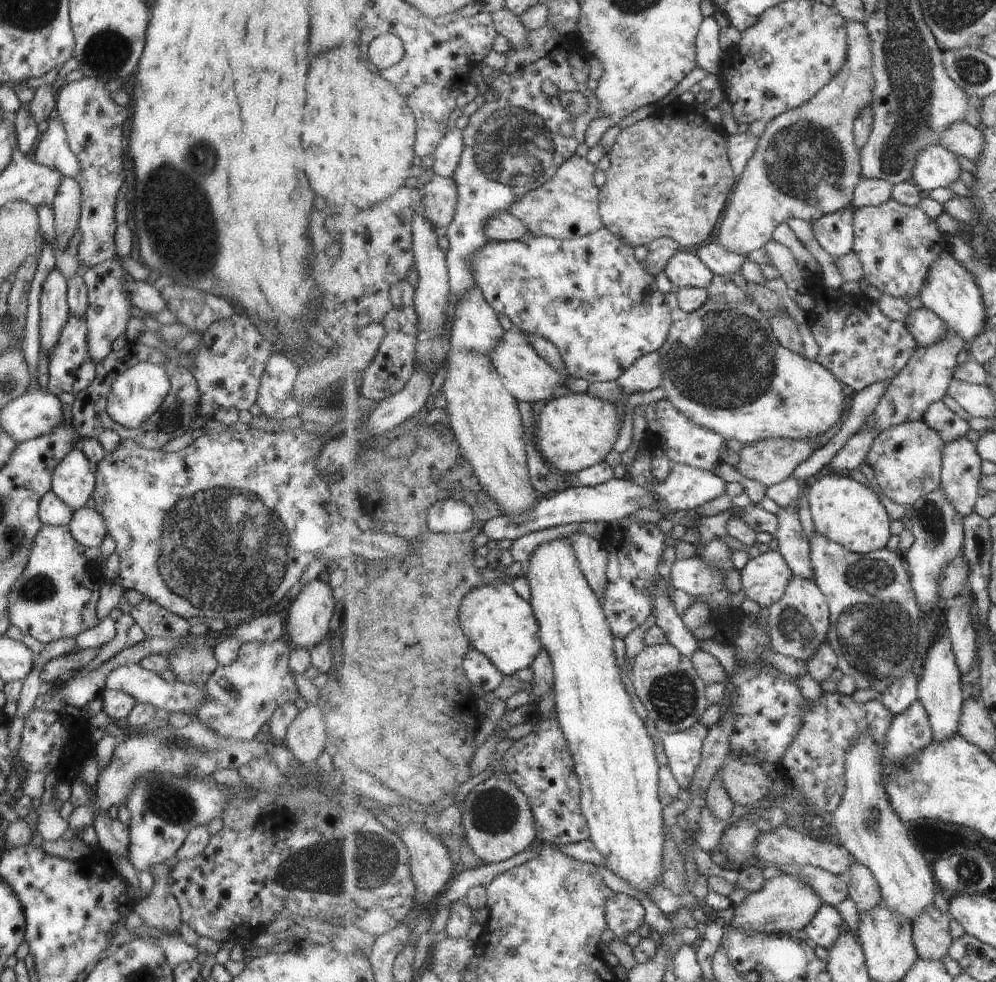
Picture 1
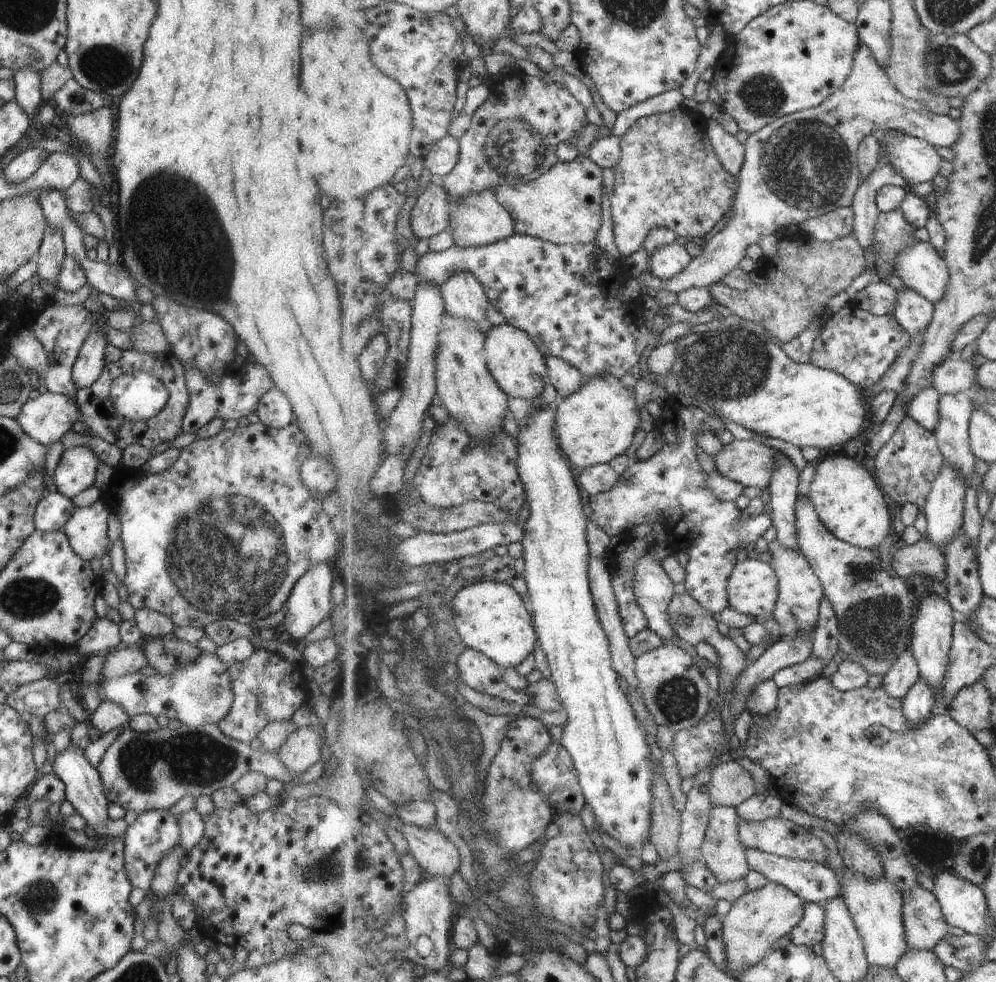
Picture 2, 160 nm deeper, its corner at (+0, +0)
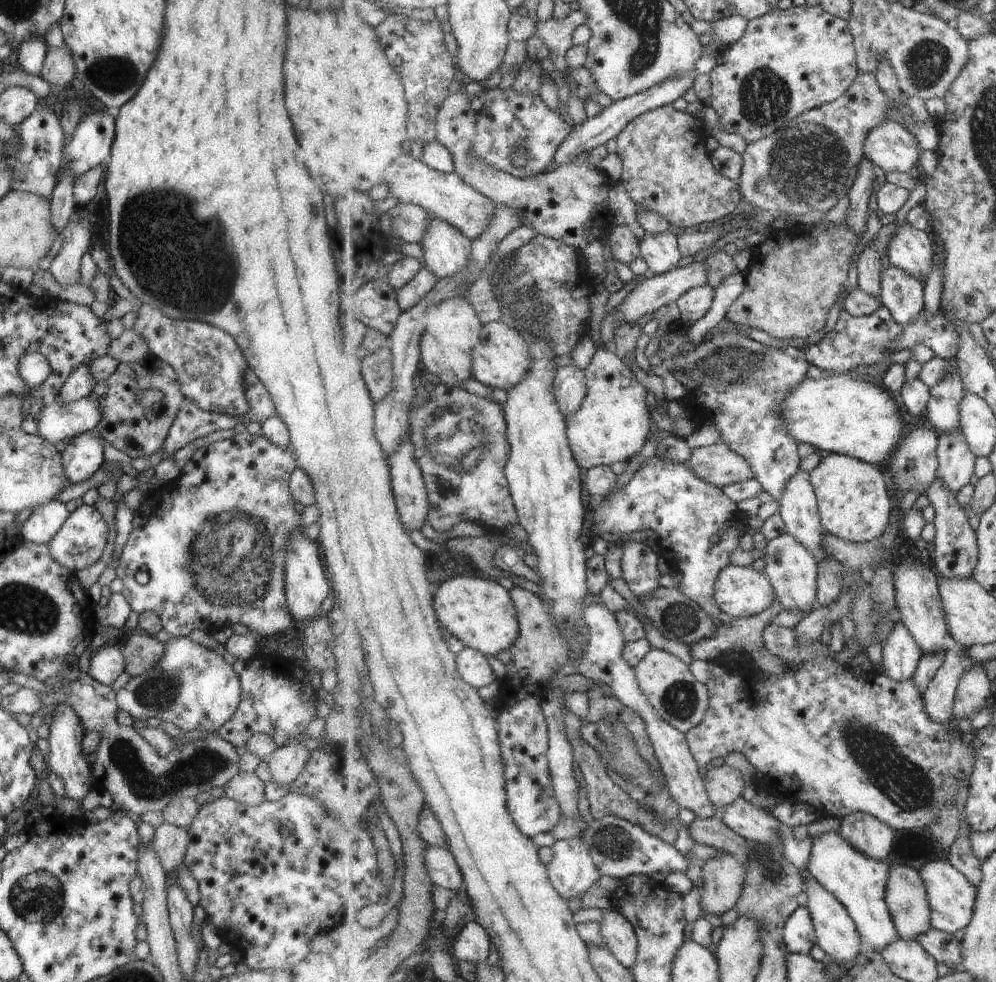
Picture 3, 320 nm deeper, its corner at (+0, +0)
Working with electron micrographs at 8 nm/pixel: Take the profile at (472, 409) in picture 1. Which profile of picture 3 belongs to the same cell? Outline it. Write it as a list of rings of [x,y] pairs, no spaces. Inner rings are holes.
[[[454,297],[441,302],[429,312],[426,328],[426,333],[421,338],[423,371],[437,376],[441,383],[451,388],[463,388],[465,381],[475,380],[473,350],[483,334],[483,324],[468,300]]]

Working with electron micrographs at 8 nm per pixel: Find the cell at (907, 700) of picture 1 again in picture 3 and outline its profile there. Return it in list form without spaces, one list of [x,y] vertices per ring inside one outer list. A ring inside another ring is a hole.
[[[902,620],[891,629],[882,647],[882,654],[883,672],[897,682],[913,679],[925,655]]]

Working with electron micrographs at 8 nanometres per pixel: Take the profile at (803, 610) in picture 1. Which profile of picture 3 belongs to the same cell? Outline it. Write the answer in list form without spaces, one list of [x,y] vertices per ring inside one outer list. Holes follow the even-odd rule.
[[[788,532],[767,542],[763,549],[765,572],[774,586],[776,598],[787,611],[799,609],[813,612],[817,604],[819,567],[814,554]]]

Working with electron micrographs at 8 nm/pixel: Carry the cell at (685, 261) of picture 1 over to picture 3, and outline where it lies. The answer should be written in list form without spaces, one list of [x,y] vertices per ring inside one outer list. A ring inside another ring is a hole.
[[[646,233],[639,240],[641,258],[648,266],[647,276],[665,274],[677,269],[685,260],[679,250],[675,233]]]

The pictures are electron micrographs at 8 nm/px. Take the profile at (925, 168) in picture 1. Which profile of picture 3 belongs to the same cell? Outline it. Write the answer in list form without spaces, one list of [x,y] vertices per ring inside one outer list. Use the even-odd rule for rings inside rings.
[[[887,120],[868,134],[864,155],[871,158],[885,173],[909,175],[913,168],[919,168],[919,158],[923,152],[920,144],[917,136],[899,122]]]

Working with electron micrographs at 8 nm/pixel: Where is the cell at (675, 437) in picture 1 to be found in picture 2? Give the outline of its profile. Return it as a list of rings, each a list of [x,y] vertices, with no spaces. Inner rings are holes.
[[[673,398],[665,402],[663,415],[657,429],[664,438],[662,451],[647,461],[631,462],[629,469],[622,475],[622,481],[611,491],[590,497],[595,522],[609,536],[626,533],[629,524],[652,525],[663,518],[666,528],[664,546],[671,550],[670,556],[679,551],[687,553],[687,580],[684,592],[695,598],[711,613],[723,614],[729,603],[729,582],[738,566],[737,554],[741,542],[749,545],[757,542],[774,526],[771,514],[761,512],[757,516],[743,519],[741,510],[734,501],[715,498],[709,488],[709,474],[701,468],[697,454],[696,435],[706,430],[716,436],[725,429],[725,424],[717,416],[696,406],[685,406]],[[669,416],[671,420],[666,420]]]

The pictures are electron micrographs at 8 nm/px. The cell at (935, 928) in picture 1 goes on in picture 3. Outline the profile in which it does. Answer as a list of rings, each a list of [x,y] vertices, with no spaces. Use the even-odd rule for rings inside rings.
[[[891,862],[889,884],[887,884],[887,904],[889,904],[891,916],[898,927],[901,939],[916,941],[923,932],[933,930],[929,896],[927,896],[927,888],[919,871]]]

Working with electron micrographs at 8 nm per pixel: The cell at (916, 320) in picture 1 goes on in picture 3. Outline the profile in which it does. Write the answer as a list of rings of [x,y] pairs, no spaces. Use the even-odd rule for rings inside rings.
[[[890,264],[883,269],[880,301],[891,311],[895,320],[905,326],[915,322],[924,311],[924,285],[915,275]]]

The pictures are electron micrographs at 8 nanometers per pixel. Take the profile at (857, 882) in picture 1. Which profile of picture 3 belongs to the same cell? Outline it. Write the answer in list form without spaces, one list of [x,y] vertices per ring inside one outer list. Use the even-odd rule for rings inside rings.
[[[851,814],[843,818],[840,832],[863,854],[869,858],[889,862],[889,852],[893,848],[895,834],[879,818],[871,814]]]

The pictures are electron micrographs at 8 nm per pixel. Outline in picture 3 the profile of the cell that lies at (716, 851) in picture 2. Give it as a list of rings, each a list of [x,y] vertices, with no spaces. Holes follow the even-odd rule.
[[[719,849],[715,858],[702,867],[704,887],[700,889],[700,907],[703,912],[722,916],[736,908],[743,894],[747,865],[739,864],[735,856]]]

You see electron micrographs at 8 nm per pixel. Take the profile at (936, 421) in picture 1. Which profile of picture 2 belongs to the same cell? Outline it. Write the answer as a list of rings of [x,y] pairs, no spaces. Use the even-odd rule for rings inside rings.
[[[935,388],[919,390],[917,396],[911,400],[911,404],[905,408],[906,415],[910,415],[927,430],[935,431],[939,420],[941,420],[940,402],[941,396]]]

